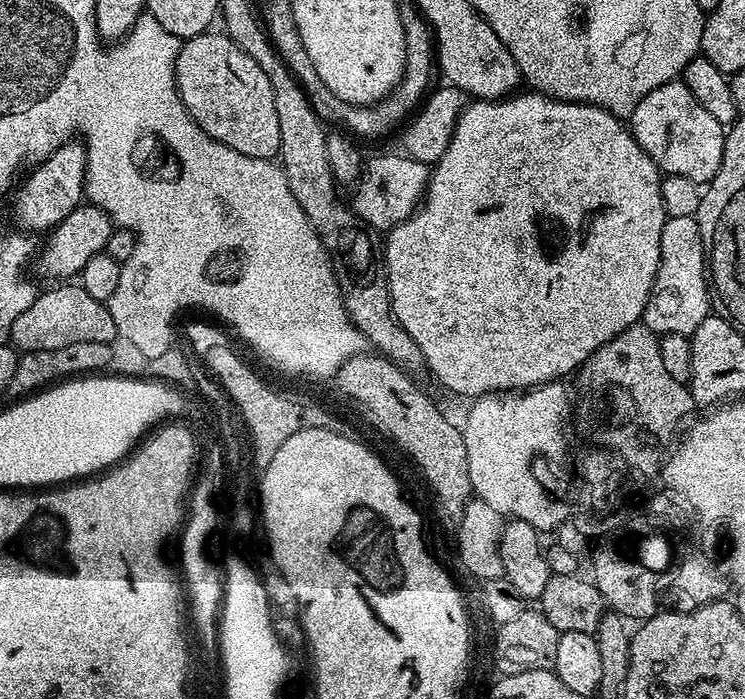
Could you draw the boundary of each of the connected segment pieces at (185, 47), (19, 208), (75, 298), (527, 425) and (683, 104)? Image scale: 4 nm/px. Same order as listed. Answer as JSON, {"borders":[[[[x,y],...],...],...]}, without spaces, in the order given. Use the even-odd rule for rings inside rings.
{"borders":[[[[209,30],[200,33],[199,36],[187,37],[181,43],[180,52],[176,55],[176,89],[186,106],[186,110],[194,118],[194,122],[198,122],[198,126],[202,126],[202,130],[206,130],[206,134],[210,134],[210,138],[214,138],[218,142],[230,146],[231,149],[238,150],[241,154],[248,154],[253,158],[271,160],[279,153],[278,113],[274,110],[274,90],[270,86],[270,78],[266,78],[266,74],[262,74],[262,66],[258,66],[258,62],[254,62],[254,58],[250,58],[250,54],[242,51],[223,31]]],[[[73,138],[54,150],[46,159],[31,169],[16,202],[12,206],[15,227],[29,234],[47,233],[57,228],[75,208],[79,208],[84,195],[84,175],[88,165],[88,152],[79,139]],[[36,168],[36,169],[35,169]]],[[[64,282],[49,288],[52,288],[49,292],[41,291],[34,306],[14,322],[10,340],[21,353],[59,350],[61,346],[71,346],[74,342],[111,344],[116,339],[118,333],[114,318],[110,318],[105,301],[90,298],[90,294],[86,294],[86,290],[76,282]]],[[[553,382],[539,388],[481,396],[471,401],[472,409],[462,423],[475,499],[494,506],[502,517],[530,522],[541,534],[563,522],[563,503],[554,497],[544,500],[544,492],[532,484],[532,476],[528,476],[524,464],[528,464],[528,444],[540,444],[544,440],[548,420],[556,420],[556,412],[560,412],[560,404],[564,404],[568,392],[563,383]]],[[[679,79],[650,90],[632,111],[630,127],[638,146],[650,154],[661,173],[690,178],[701,186],[718,174],[724,153],[725,125],[717,122]]]]}

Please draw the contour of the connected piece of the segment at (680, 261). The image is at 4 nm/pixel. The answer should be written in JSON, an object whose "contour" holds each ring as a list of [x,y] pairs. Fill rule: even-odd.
{"contour":[[[668,216],[662,228],[662,250],[660,251],[658,274],[654,278],[654,286],[648,299],[648,309],[643,314],[642,323],[659,337],[666,334],[682,334],[690,338],[694,334],[694,330],[698,330],[698,326],[702,326],[702,322],[709,314],[710,276],[706,271],[702,230],[698,226],[695,216]]]}

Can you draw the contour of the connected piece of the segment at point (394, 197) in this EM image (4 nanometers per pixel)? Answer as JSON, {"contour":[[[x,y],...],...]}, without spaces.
{"contour":[[[403,154],[369,159],[354,185],[356,193],[350,199],[350,207],[356,213],[357,221],[369,229],[377,228],[381,234],[391,232],[396,225],[409,220],[412,213],[421,207],[424,193],[428,191],[429,175],[429,165]]]}

